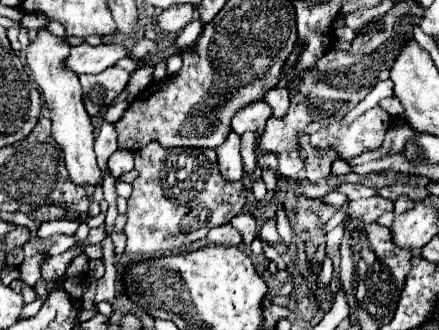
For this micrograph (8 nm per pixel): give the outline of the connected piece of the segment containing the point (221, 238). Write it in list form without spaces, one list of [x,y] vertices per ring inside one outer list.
[[[230,224],[220,226],[220,228],[212,228],[212,232],[208,232],[206,236],[206,244],[230,244],[230,246],[238,246],[242,242],[242,236],[236,228],[232,228]]]

